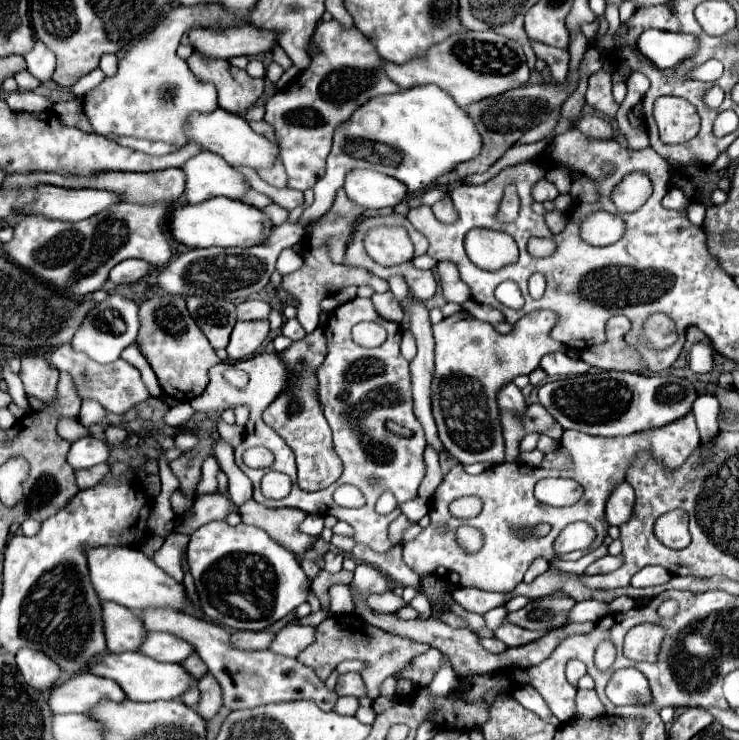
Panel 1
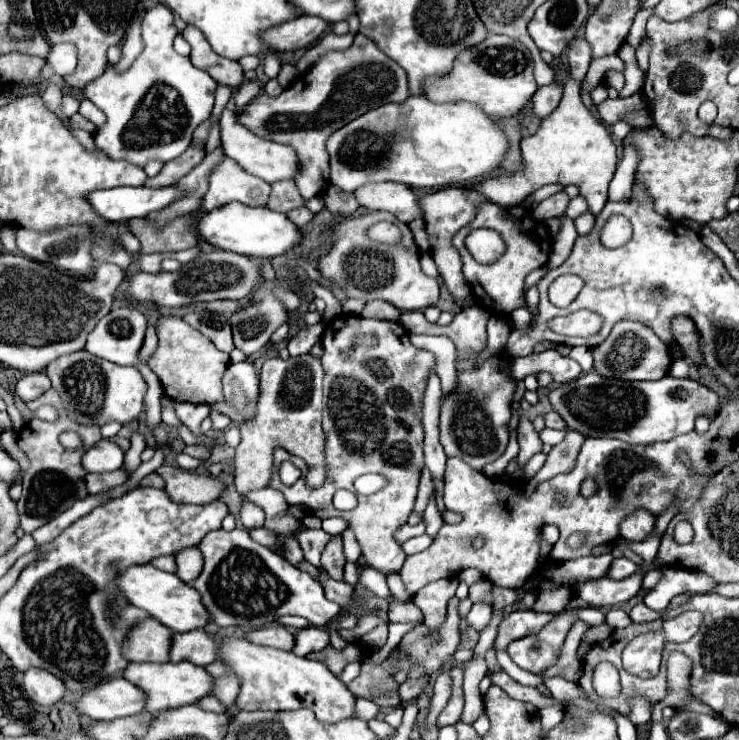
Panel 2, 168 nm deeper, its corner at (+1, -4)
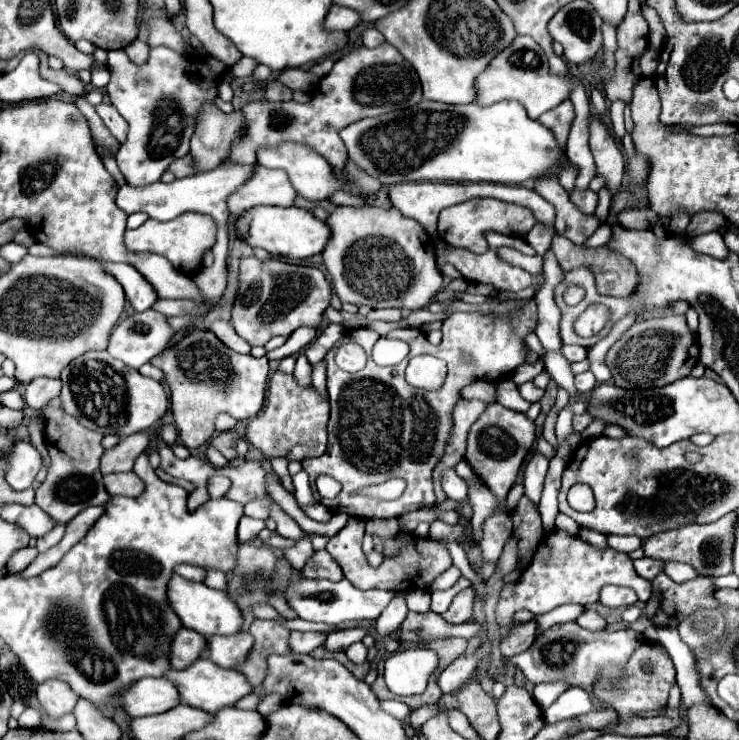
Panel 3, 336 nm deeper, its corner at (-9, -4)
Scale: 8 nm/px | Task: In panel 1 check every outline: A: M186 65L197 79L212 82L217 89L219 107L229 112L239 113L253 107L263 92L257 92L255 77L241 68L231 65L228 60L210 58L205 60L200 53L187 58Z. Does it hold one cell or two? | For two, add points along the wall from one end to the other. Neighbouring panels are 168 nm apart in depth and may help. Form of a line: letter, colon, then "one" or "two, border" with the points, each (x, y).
A: one

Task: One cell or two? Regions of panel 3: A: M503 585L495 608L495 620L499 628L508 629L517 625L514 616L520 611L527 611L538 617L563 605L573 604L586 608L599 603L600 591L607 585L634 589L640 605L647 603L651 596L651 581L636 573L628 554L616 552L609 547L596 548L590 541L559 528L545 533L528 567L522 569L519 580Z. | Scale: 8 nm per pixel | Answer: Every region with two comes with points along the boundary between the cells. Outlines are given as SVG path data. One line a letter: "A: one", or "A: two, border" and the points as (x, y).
A: one

